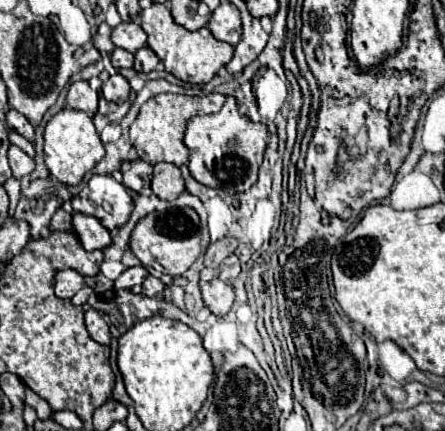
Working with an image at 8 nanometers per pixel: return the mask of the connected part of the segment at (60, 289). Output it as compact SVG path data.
M64 269L56 273L54 289L60 299L72 299L82 289L82 285L84 285L84 277L74 269Z

